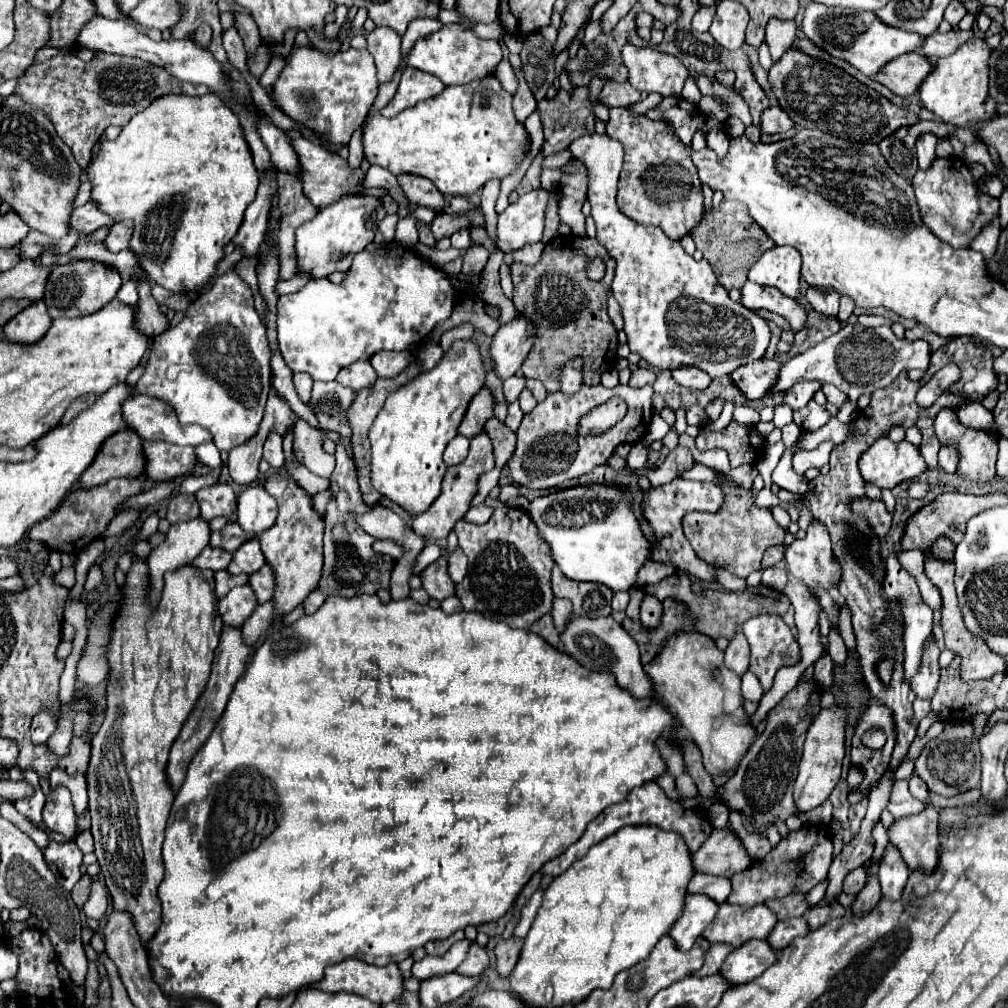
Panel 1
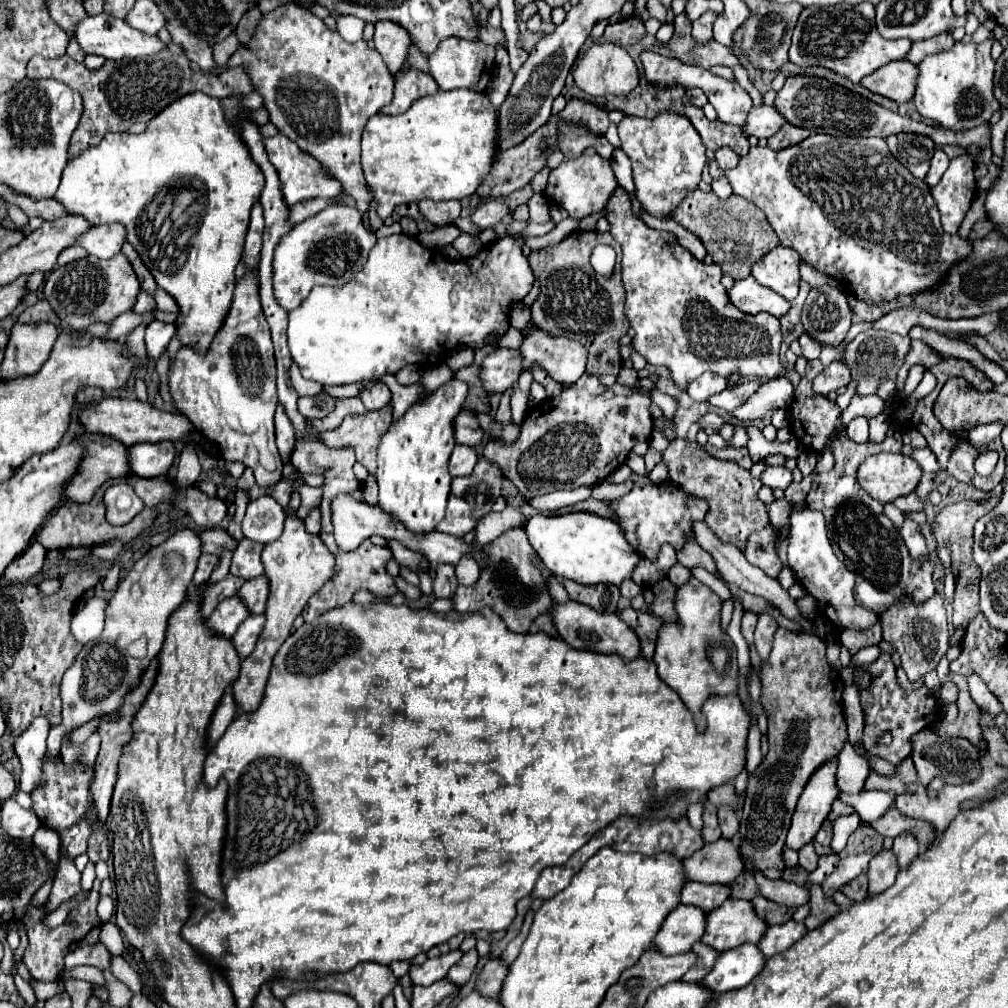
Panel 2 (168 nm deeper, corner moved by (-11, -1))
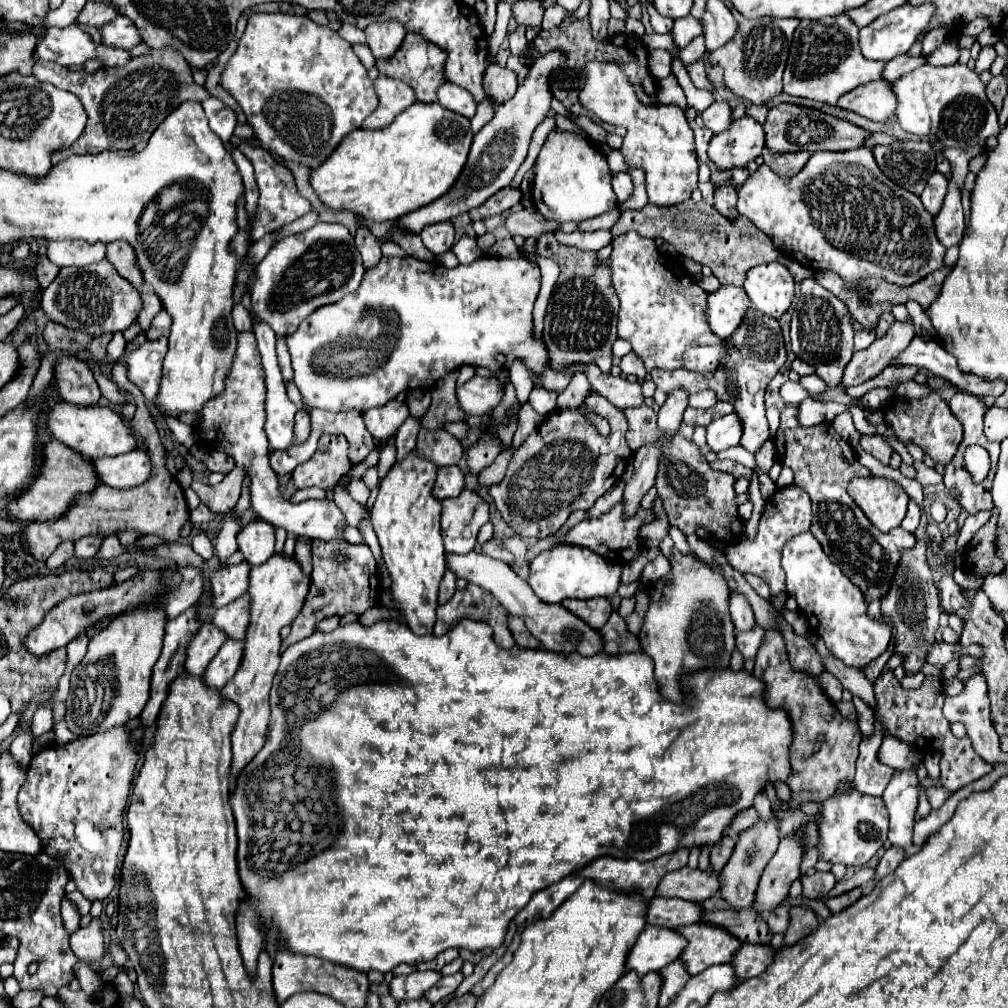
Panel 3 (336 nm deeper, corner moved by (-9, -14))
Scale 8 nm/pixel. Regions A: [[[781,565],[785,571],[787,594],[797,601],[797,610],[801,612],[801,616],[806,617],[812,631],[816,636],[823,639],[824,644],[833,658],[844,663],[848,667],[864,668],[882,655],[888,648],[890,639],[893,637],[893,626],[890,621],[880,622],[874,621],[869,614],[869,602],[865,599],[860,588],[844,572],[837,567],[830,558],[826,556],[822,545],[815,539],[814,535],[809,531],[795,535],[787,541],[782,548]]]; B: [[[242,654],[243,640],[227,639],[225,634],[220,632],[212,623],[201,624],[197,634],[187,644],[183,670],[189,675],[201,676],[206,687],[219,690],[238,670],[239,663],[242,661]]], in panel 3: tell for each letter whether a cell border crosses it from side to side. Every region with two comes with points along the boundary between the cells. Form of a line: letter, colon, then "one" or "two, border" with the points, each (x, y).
A: one
B: two, border (227, 640), (217, 649), (201, 672), (201, 675)

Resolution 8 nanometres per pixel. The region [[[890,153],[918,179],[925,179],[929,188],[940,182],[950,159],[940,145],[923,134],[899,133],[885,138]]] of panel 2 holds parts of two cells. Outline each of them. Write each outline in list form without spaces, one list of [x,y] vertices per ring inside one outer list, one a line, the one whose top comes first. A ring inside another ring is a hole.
[[[899,133],[885,138],[890,153],[918,179],[925,179],[930,169],[935,143],[923,134]]]
[[[935,145],[930,169],[928,170],[927,176],[925,176],[926,184],[928,184],[930,189],[940,182],[944,172],[948,169],[948,165],[950,165],[950,159],[948,158],[946,152],[942,150],[940,145]]]

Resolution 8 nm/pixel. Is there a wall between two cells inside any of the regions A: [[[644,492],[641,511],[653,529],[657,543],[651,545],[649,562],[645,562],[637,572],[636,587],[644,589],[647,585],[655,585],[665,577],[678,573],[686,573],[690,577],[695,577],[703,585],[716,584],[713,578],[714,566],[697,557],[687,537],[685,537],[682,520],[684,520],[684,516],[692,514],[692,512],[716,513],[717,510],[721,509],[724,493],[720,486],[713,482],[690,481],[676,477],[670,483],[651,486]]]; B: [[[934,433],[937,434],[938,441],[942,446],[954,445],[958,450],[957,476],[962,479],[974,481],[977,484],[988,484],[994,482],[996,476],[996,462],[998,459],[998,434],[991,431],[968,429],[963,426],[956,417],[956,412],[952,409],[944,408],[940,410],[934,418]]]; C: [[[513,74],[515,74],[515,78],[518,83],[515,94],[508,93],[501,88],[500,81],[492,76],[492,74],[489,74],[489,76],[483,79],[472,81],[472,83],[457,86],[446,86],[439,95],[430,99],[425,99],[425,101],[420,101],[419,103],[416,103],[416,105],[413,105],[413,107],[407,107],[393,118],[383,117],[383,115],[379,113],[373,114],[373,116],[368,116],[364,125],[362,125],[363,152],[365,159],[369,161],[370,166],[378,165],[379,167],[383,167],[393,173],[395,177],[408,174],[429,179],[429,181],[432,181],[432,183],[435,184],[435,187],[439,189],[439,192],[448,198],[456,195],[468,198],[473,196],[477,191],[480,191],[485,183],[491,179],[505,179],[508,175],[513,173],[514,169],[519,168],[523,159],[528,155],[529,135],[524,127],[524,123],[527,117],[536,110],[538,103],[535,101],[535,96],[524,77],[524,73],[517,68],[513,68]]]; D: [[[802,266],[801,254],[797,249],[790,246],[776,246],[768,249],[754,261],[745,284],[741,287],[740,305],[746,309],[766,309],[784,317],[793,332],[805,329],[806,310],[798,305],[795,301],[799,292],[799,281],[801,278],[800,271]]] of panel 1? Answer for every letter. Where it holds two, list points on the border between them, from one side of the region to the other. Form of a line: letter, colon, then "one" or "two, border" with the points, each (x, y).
A: two, border (650, 560), (671, 562), (679, 572)
B: one
C: two, border (513, 94), (511, 100), (513, 114), (523, 125)
D: two, border (747, 279), (778, 288), (784, 294), (794, 299)

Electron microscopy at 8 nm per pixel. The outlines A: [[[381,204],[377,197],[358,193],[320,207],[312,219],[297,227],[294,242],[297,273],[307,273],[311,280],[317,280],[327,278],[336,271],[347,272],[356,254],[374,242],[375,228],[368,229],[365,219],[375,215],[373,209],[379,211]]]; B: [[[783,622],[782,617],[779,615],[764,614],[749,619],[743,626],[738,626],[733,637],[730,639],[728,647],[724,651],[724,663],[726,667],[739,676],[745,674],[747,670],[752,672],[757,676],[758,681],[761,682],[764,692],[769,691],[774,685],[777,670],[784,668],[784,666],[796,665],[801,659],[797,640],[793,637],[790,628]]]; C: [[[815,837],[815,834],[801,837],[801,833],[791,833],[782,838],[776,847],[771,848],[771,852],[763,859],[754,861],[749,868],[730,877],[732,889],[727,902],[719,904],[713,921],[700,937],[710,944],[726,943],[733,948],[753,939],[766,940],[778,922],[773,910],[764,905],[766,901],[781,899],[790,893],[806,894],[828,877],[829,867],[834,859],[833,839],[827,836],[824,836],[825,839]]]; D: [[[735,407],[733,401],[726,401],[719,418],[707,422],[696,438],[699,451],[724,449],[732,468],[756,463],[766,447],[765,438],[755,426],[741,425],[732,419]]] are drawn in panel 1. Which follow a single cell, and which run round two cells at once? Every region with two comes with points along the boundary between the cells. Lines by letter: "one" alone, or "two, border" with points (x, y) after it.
A: one
B: two, border (742, 626), (741, 630), (749, 646), (748, 669)
C: two, border (727, 902), (746, 907), (760, 903), (763, 904)
D: two, border (732, 419), (721, 430), (710, 431), (705, 428), (703, 429)

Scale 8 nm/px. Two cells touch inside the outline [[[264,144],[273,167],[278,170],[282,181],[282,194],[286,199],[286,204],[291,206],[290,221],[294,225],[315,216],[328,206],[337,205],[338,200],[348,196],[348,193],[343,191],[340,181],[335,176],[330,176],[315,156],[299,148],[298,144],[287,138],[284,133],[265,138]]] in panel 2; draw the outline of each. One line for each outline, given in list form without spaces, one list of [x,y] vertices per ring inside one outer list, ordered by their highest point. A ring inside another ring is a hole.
[[[284,133],[265,138],[264,144],[273,167],[278,170],[278,175],[282,181],[282,194],[286,199],[286,204],[293,206],[304,200],[315,198],[333,199],[337,198],[340,192],[343,192],[340,181],[335,176],[330,176],[326,172],[324,165],[315,156],[299,148],[298,144],[287,138]]]
[[[343,191],[338,194],[337,198],[315,198],[294,204],[290,207],[290,221],[294,225],[304,222],[308,218],[315,216],[315,214],[320,213],[320,211],[325,210],[328,206],[337,205],[336,202],[346,198],[346,196],[348,196],[348,193]]]

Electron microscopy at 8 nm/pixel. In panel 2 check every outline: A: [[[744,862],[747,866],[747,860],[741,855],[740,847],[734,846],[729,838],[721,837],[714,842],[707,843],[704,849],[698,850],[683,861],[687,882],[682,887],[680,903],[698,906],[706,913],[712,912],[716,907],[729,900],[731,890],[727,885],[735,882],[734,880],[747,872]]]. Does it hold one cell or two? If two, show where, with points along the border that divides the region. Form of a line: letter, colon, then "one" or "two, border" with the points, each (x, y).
A: two, border (687, 881), (697, 880), (726, 885)

